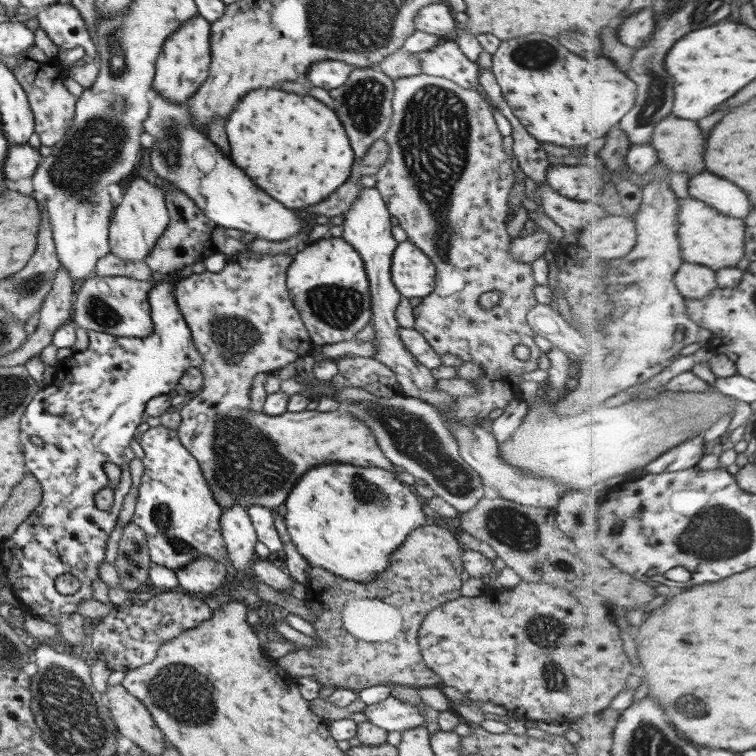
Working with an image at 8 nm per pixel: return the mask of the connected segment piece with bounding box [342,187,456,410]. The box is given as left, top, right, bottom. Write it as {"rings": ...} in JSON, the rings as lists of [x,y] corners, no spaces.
{"rings":[[[362,187],[355,201],[343,215],[344,234],[342,234],[342,238],[360,253],[370,283],[373,312],[371,322],[376,328],[376,335],[373,339],[375,356],[373,357],[396,373],[398,384],[400,384],[403,395],[406,397],[419,398],[431,404],[437,410],[445,408],[445,406],[456,405],[455,396],[437,389],[438,380],[434,378],[432,371],[422,366],[416,360],[416,357],[409,350],[406,350],[399,334],[397,334],[397,328],[400,326],[394,317],[394,311],[398,302],[400,302],[401,294],[392,282],[390,267],[392,253],[395,251],[398,242],[391,234],[391,214],[379,190],[376,187]]]}

